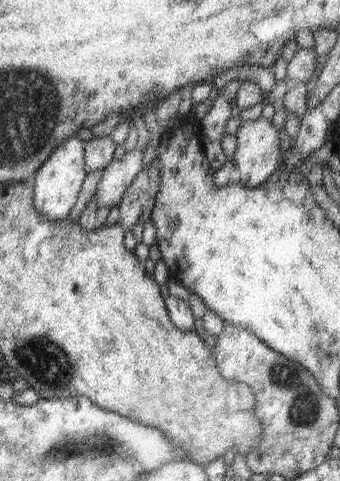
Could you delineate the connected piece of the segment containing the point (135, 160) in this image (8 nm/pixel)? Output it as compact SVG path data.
M135 148L126 153L119 161L116 159L104 169L93 199L99 205L116 206L124 199L132 182L145 167L144 148Z

